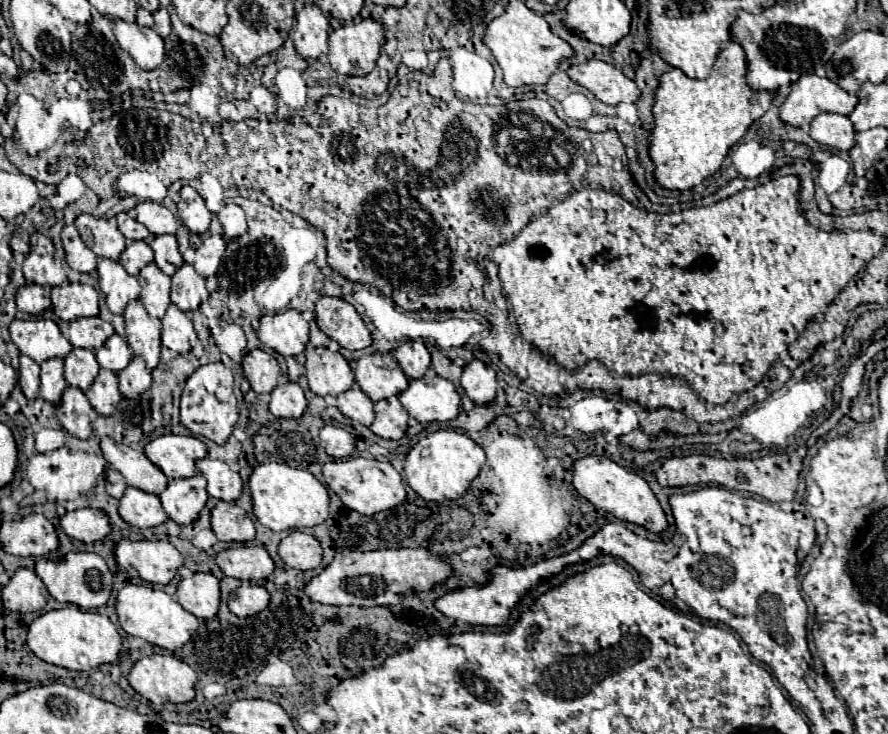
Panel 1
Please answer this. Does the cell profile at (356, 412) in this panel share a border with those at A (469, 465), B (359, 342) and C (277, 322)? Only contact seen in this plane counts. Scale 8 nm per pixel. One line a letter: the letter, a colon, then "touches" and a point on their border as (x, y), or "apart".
A: apart
B: apart
C: apart

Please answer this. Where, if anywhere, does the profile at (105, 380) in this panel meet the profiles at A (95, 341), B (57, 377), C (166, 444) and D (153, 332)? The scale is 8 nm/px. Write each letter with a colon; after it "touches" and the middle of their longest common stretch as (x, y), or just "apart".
A: apart
B: apart
C: apart
D: apart

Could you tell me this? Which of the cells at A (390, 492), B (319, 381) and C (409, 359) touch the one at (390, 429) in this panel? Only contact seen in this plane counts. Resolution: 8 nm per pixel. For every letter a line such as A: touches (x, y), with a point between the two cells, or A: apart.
A: apart
B: apart
C: apart

